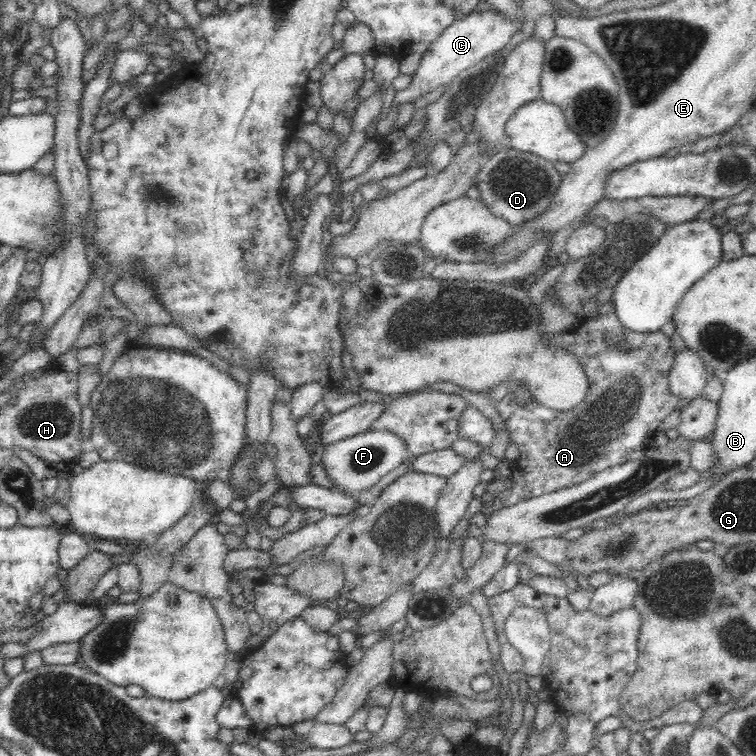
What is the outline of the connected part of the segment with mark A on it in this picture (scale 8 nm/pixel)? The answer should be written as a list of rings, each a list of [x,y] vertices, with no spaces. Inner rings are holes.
[[[610,302],[600,305],[599,315],[595,319],[582,320],[573,329],[553,335],[548,340],[548,347],[564,347],[566,353],[578,357],[589,383],[586,399],[575,408],[554,411],[534,398],[529,404],[522,405],[511,392],[494,405],[508,427],[510,441],[516,444],[521,455],[512,463],[513,471],[509,474],[510,487],[495,496],[492,506],[481,510],[484,517],[522,500],[534,499],[549,492],[584,483],[585,480],[596,476],[597,472],[616,467],[617,464],[637,461],[646,454],[649,448],[648,440],[655,434],[660,423],[678,409],[679,399],[669,390],[669,373],[675,362],[670,338],[662,334],[662,331],[635,333],[624,329],[622,323],[616,319],[614,305]],[[604,332],[625,338],[629,351],[606,345],[602,339]]]

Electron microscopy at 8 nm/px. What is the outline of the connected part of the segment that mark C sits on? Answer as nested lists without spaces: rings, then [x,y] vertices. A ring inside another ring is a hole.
[[[494,10],[476,12],[466,15],[442,32],[422,53],[419,64],[411,76],[411,82],[405,89],[394,94],[394,104],[414,102],[417,98],[428,94],[434,89],[445,86],[454,80],[463,70],[470,68],[486,56],[499,52],[512,36],[520,30],[521,22],[505,20],[500,13]]]

